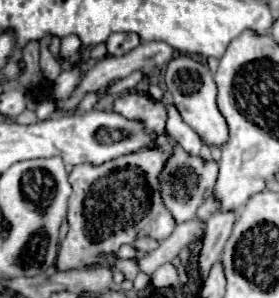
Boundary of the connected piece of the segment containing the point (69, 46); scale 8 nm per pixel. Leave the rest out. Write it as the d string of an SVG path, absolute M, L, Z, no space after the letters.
M68 35L62 39L62 45L60 45L60 57L64 59L82 59L82 53L78 51L80 47L80 39L76 35Z

